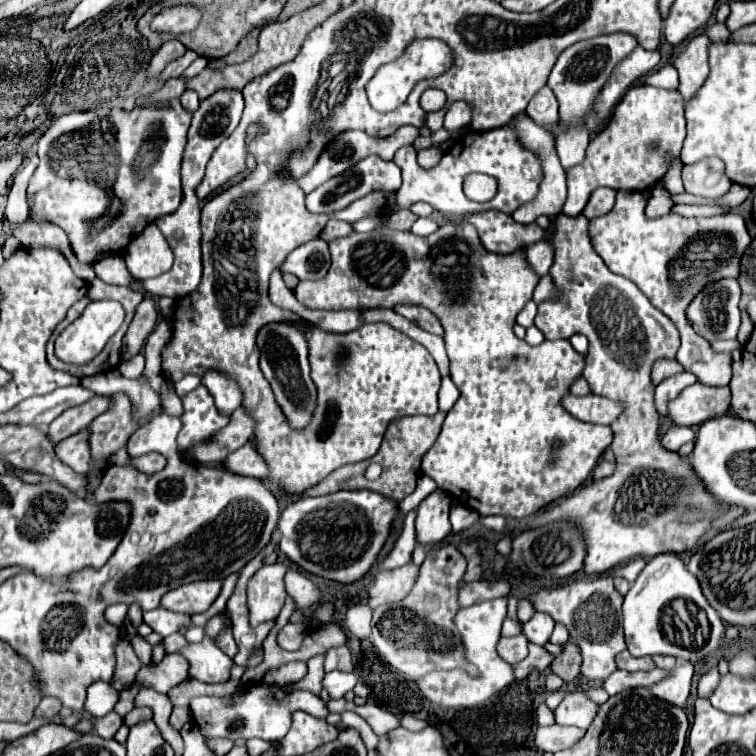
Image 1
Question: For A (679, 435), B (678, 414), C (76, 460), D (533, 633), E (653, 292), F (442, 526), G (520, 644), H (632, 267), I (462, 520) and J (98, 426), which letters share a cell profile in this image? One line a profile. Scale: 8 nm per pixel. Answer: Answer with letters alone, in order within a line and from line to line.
A
B
C
D
E H
F
G
I
J

